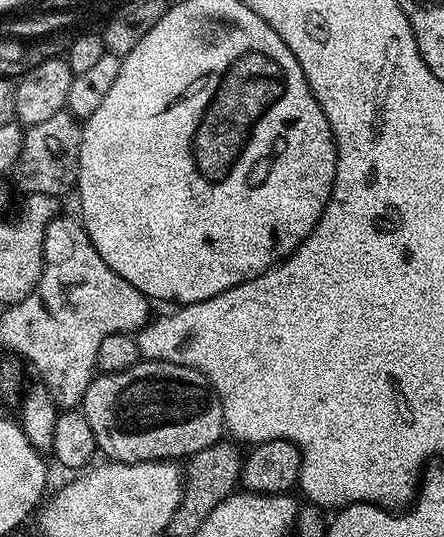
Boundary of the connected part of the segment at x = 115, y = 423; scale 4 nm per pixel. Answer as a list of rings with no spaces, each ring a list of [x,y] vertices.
[[[148,359],[134,363],[129,369],[119,371],[115,375],[99,373],[92,378],[91,384],[85,389],[85,397],[81,404],[83,416],[89,421],[89,429],[93,429],[93,437],[95,438],[96,448],[100,452],[103,451],[108,460],[117,463],[144,463],[150,459],[170,459],[172,461],[186,460],[193,453],[197,453],[201,449],[209,449],[209,445],[220,442],[225,435],[225,424],[223,421],[223,406],[219,400],[219,396],[215,394],[215,390],[211,388],[211,382],[203,376],[200,371],[194,371],[191,367],[182,367],[176,363],[162,363],[156,359]]]

